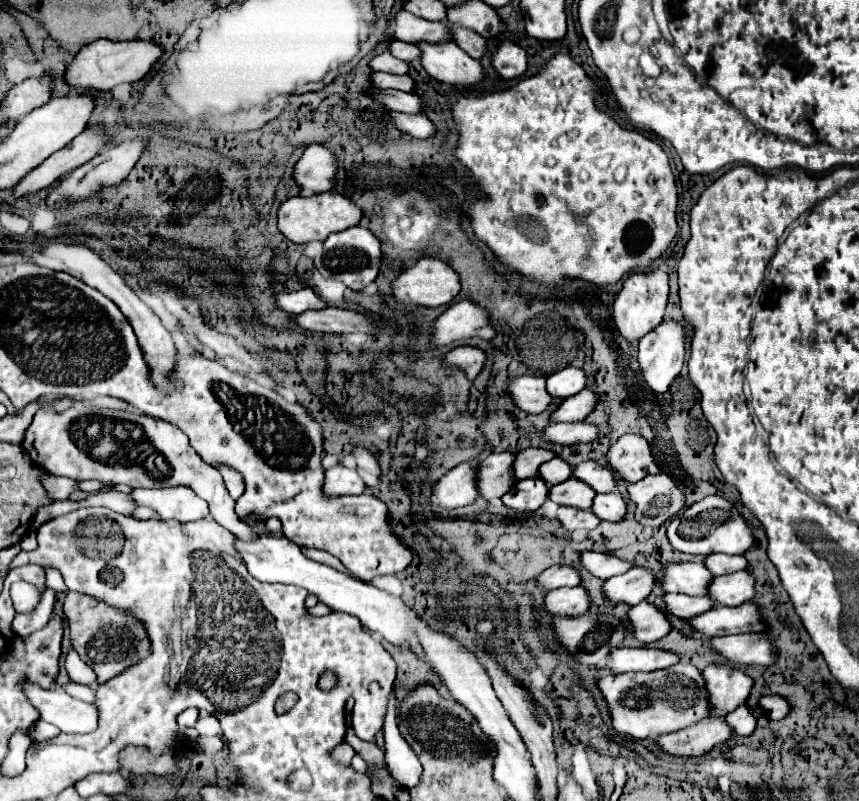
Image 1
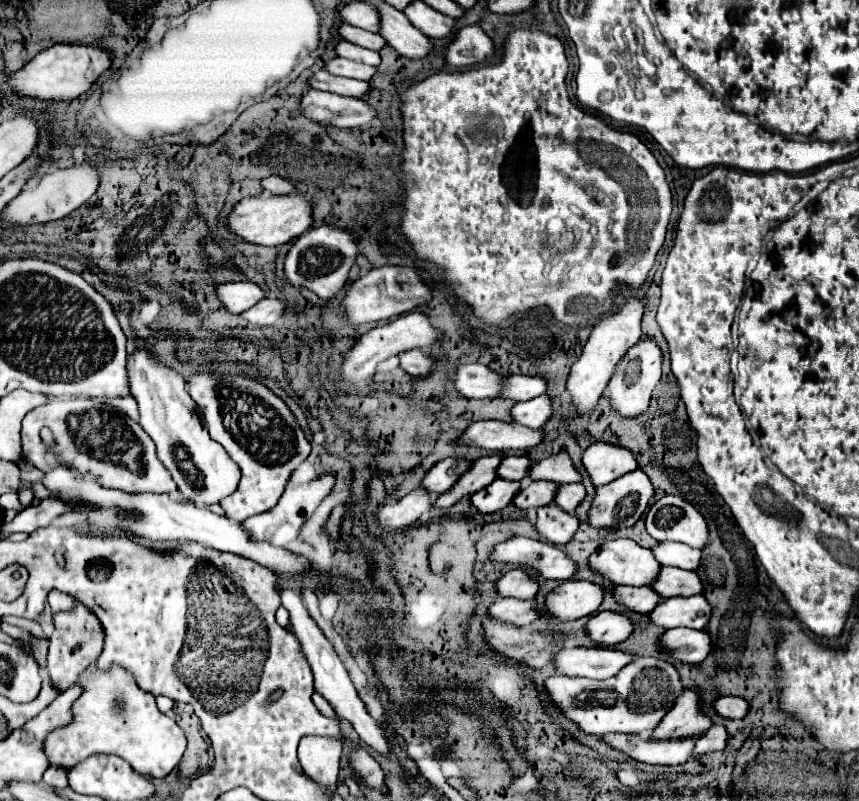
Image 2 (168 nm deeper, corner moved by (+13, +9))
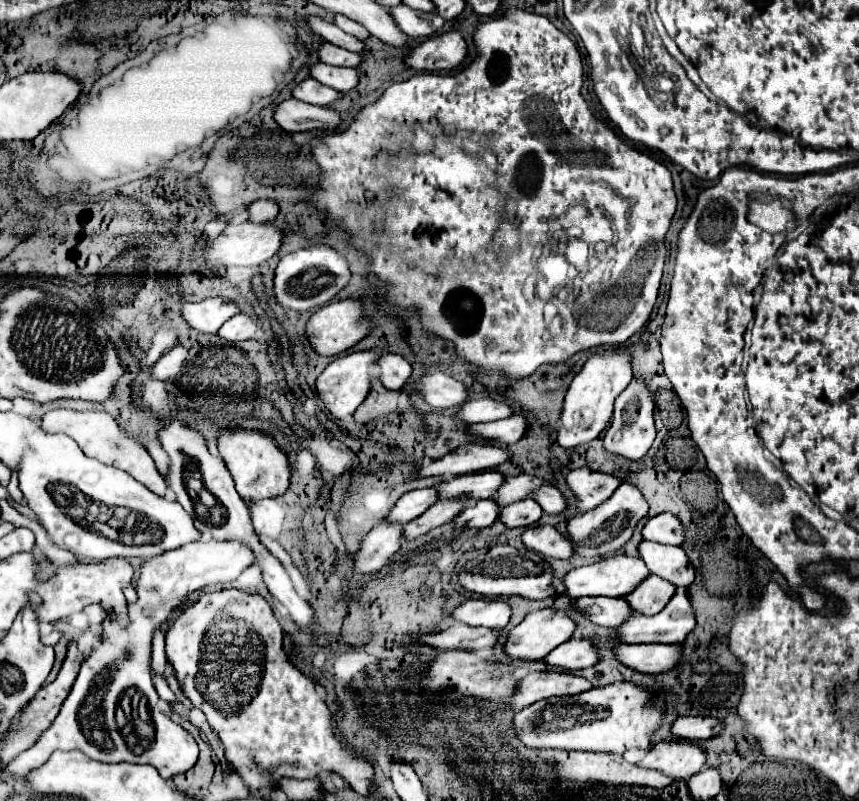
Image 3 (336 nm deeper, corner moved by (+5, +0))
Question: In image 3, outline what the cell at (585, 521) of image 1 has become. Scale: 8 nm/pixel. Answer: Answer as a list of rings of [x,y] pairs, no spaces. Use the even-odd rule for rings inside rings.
[[[545,524],[545,526],[529,526],[523,532],[521,540],[529,550],[535,550],[535,552],[547,556],[547,558],[567,560],[567,558],[573,556],[571,542],[549,524]]]

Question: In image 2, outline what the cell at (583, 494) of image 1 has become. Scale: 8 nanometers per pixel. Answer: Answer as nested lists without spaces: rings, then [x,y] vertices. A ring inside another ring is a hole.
[[[531,481],[525,489],[517,493],[517,497],[513,499],[513,505],[519,509],[549,505],[553,503],[551,497],[555,495],[555,489],[559,489],[559,485],[555,485],[553,481]]]

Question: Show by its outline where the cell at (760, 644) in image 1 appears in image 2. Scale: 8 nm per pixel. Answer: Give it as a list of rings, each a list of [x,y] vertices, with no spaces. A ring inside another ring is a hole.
[[[671,629],[663,635],[661,641],[669,649],[667,655],[683,663],[703,663],[703,659],[707,659],[707,653],[711,651],[711,637],[705,629]]]

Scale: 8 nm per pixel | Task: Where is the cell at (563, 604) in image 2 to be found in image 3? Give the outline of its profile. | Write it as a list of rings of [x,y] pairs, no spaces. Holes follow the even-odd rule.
[[[553,608],[537,610],[507,634],[503,650],[513,660],[541,660],[553,648],[567,642],[573,630],[575,624],[565,614]]]

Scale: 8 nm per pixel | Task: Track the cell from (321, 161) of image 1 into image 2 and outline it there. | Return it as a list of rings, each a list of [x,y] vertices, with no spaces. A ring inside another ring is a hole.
[[[269,175],[269,177],[265,177],[265,179],[261,181],[261,185],[263,185],[263,189],[265,189],[267,193],[273,193],[273,195],[287,195],[287,193],[293,193],[293,191],[295,191],[293,183],[287,181],[287,179],[283,179],[283,177],[279,177],[279,175]]]

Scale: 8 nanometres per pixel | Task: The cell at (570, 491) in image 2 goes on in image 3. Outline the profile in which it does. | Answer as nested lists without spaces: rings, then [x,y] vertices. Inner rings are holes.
[[[549,484],[535,490],[535,494],[531,494],[531,498],[541,506],[541,510],[545,514],[561,514],[565,510],[565,506],[567,506],[561,492],[555,486],[549,486]]]

